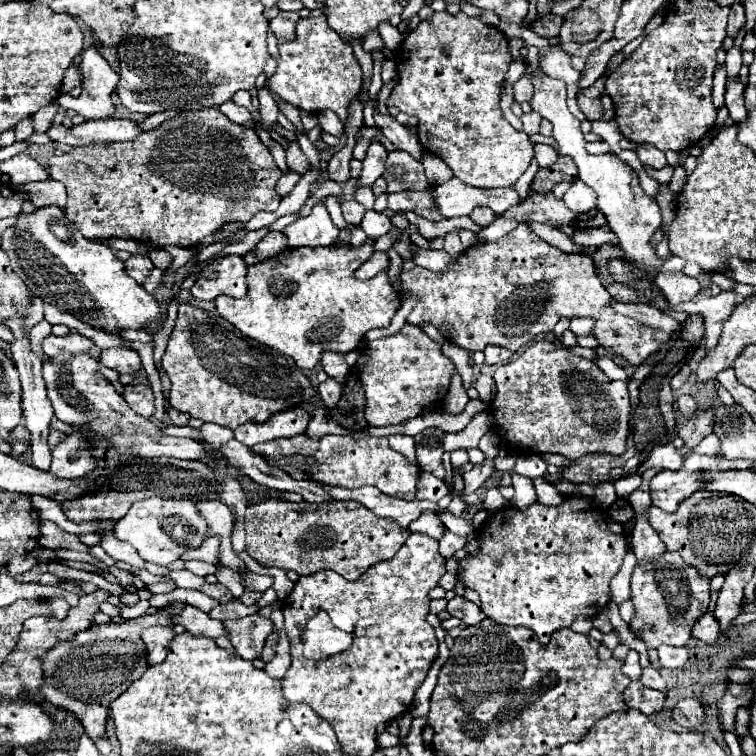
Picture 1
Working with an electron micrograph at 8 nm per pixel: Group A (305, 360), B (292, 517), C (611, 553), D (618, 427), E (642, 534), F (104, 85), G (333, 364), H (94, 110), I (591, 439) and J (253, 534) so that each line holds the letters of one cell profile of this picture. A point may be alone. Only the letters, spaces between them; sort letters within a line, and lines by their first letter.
A
B J
C
D I
E
F H
G

